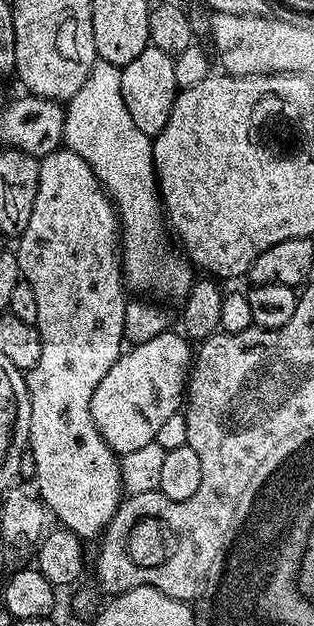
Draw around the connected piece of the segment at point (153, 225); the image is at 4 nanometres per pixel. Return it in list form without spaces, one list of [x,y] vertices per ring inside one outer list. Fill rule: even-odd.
[[[98,60],[93,64],[91,75],[87,75],[87,83],[83,83],[83,87],[79,87],[79,91],[75,91],[75,95],[65,105],[65,139],[64,148],[75,151],[75,155],[79,155],[79,159],[87,159],[87,163],[91,167],[91,171],[95,171],[95,175],[105,187],[105,192],[109,195],[109,200],[117,206],[117,215],[119,218],[119,252],[121,255],[121,267],[123,276],[130,286],[133,285],[153,285],[156,281],[165,281],[165,285],[169,288],[169,293],[176,299],[184,298],[189,288],[193,286],[195,280],[194,270],[191,268],[190,262],[184,256],[169,257],[164,261],[165,257],[165,233],[167,234],[167,218],[164,208],[161,204],[161,195],[157,187],[157,168],[153,162],[153,142],[147,136],[143,135],[143,131],[139,131],[139,127],[135,127],[135,122],[131,119],[131,115],[127,112],[127,103],[123,103],[123,87],[121,86],[121,66],[112,65],[106,61]]]

